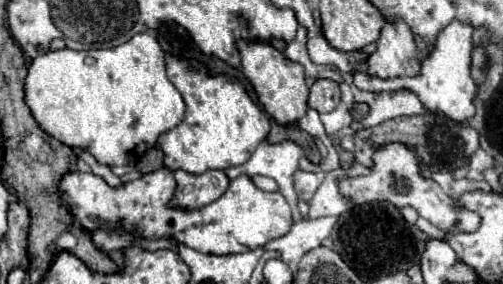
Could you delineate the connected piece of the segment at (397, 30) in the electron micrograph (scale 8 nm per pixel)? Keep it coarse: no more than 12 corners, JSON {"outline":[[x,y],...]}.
{"outline":[[386,23],[368,75],[380,79],[420,73],[410,27]]}

